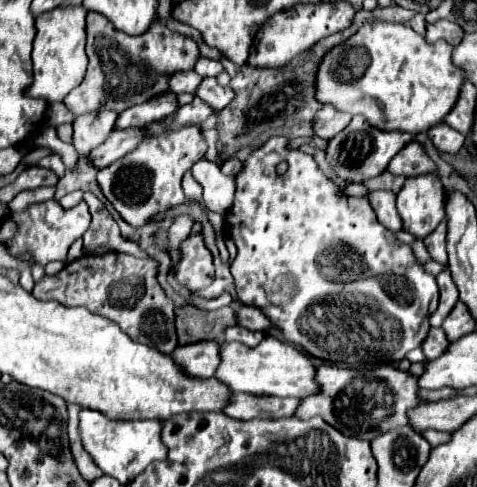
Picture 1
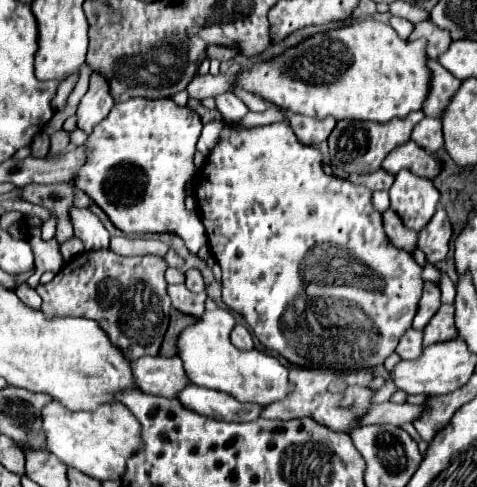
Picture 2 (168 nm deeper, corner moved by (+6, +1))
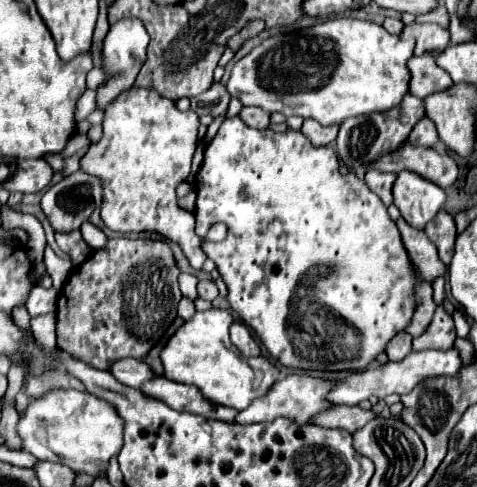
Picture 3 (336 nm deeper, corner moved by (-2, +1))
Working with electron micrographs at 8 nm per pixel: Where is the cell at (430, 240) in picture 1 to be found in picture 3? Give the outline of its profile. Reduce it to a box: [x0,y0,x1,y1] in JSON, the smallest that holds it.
[424,210,456,264]

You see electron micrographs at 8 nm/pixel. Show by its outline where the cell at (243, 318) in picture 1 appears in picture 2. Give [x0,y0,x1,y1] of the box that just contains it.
[178,308,292,404]

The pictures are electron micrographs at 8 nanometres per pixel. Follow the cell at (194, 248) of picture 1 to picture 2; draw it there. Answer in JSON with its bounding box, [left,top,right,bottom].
[186,268,204,292]

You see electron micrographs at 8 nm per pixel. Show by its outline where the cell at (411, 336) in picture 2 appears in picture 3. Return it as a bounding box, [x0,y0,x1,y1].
[384,332,412,360]

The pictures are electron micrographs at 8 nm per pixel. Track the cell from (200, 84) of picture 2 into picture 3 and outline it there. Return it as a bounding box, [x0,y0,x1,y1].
[226,18,414,126]

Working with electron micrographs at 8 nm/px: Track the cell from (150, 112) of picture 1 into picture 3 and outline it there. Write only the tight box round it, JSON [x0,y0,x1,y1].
[80,88,206,270]

